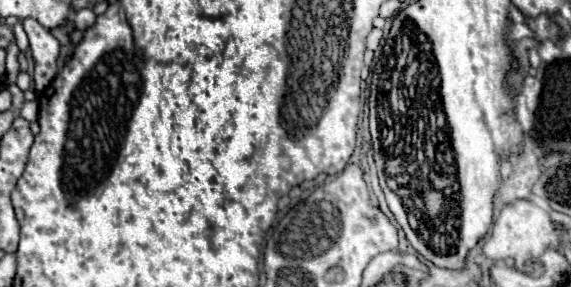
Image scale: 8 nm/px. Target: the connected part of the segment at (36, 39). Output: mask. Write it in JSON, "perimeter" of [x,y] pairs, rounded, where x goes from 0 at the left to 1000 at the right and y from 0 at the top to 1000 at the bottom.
{"perimeter":[[[42,66],[39,87],[53,136],[53,178],[63,213],[60,303],[63,303],[63,317],[74,317],[81,296],[88,296],[88,282],[95,275],[95,261],[102,247],[98,206],[105,185],[105,150],[81,94],[74,94],[60,66]]]}

